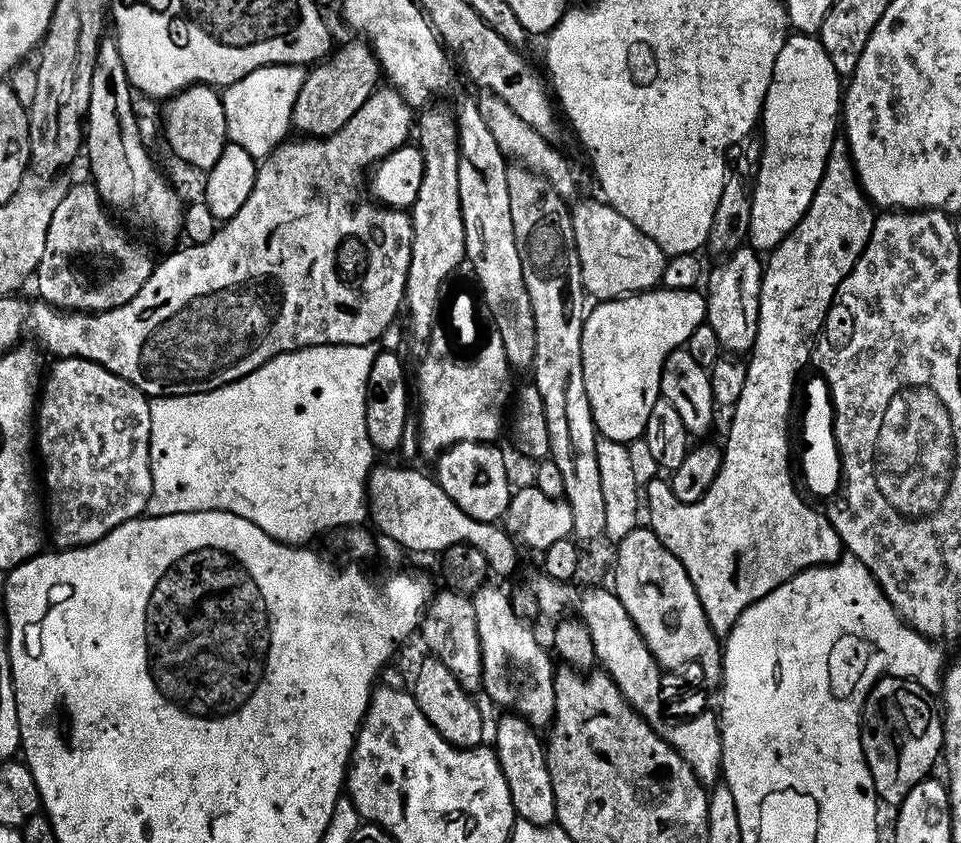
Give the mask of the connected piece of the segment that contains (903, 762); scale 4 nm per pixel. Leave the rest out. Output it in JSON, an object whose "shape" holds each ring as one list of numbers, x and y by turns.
{"shape":[[885,676,872,687,864,703,864,719,860,722,862,750,874,778,877,797,885,805,904,804,910,790,929,779,933,775,932,767,941,763,944,721,928,700,930,693,916,681]]}

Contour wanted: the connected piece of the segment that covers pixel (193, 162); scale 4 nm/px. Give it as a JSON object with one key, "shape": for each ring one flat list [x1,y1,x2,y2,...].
{"shape":[[197,86,179,92,163,105,164,120,168,123,168,144,180,160,185,160,201,174,207,174,217,166,224,148,230,143,226,126,226,110,221,93,215,88]]}

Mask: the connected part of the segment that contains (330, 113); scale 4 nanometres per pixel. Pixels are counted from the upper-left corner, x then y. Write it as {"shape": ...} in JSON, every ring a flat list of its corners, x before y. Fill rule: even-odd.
{"shape":[[367,42,359,43,337,47,327,60,308,72,302,94,298,94,298,102,294,102,292,127,297,133,308,138,338,134,338,130,342,130,342,126,346,126,346,122,350,122,350,118,354,118,354,114,358,114,358,110,362,110,362,106,366,106,369,98,381,87,382,69,376,51]]}

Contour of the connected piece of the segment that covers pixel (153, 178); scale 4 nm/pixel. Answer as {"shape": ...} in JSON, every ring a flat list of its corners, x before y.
{"shape":[[115,39,101,40,86,121,86,156,88,152,88,164,92,167,91,183,96,185,98,194,109,209,129,229,141,228,156,236,157,242,166,248,164,250,172,250,181,243,185,235,186,204,180,201,179,194,156,169,156,164,148,153,149,145,140,133,141,117,136,116,136,104,132,101,132,96,134,97,134,89,126,74,120,48]]}

